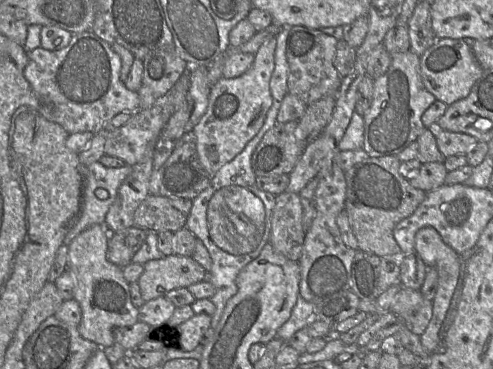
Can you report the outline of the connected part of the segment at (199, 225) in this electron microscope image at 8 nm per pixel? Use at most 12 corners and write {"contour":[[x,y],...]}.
{"contour":[[276,35],[272,105],[260,131],[194,198],[186,227],[208,249],[216,328],[239,272],[269,242],[276,196],[252,155],[287,91]]}

